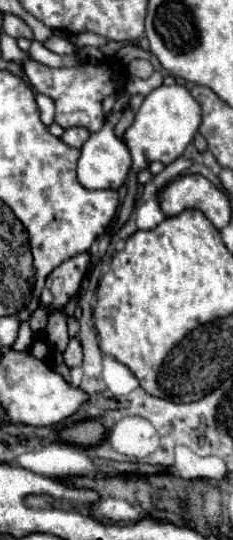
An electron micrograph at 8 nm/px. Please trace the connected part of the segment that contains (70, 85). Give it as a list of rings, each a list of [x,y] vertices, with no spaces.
[[[25,61],[23,71],[31,83],[31,87],[53,99],[55,103],[55,123],[61,125],[63,129],[69,127],[85,127],[89,133],[95,133],[103,127],[105,117],[101,109],[101,101],[113,93],[125,83],[125,75],[121,73],[119,63],[79,63],[73,67],[43,67],[41,63],[35,61]]]

